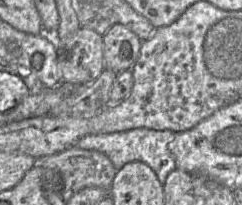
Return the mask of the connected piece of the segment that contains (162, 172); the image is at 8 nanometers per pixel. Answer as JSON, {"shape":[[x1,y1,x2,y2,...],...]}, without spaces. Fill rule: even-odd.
{"shape":[[136,128,107,134,86,135,76,142,75,147,104,153,111,160,117,171,129,162,143,162,155,172,163,186,170,172,176,169,175,159,169,149,169,143,172,142,175,134,169,130]]}

